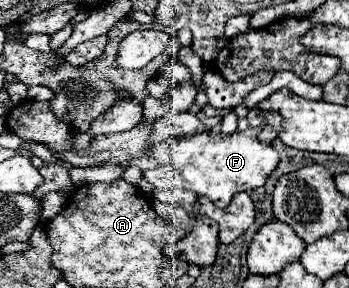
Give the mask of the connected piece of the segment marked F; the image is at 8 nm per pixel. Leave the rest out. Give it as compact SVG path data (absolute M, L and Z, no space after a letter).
M260 127L234 131L232 135L210 131L182 139L176 147L170 149L170 161L158 165L156 169L144 171L144 177L156 189L186 189L208 197L216 207L224 209L230 205L236 193L262 187L280 163L280 153L272 145L260 143L258 133Z

